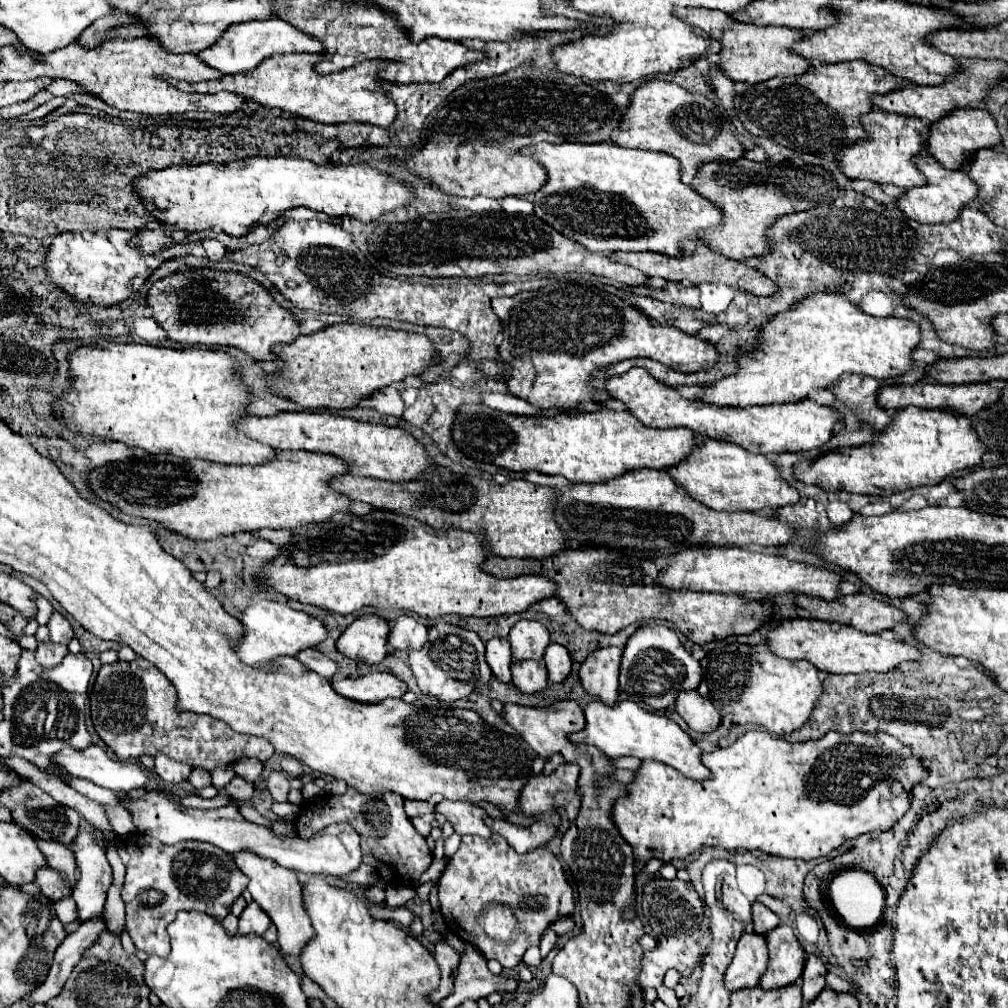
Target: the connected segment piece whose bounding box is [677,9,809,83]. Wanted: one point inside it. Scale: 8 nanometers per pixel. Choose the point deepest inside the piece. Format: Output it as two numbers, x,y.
752,54

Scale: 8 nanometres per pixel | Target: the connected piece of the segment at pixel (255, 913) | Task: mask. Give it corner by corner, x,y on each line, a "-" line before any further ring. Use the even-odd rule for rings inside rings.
255,901
247,903
247,907
243,909
243,913
239,917
239,933
241,935
251,935
251,933
263,935
269,925
271,925
271,919
263,913
263,909
259,905

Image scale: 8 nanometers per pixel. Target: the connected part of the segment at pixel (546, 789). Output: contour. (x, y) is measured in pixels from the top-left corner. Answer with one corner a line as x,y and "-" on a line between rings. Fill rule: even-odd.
575,763
559,765
551,775
535,775
525,785
519,803
523,813
538,816
555,807
563,807
568,819
573,822
581,806
578,788
579,767

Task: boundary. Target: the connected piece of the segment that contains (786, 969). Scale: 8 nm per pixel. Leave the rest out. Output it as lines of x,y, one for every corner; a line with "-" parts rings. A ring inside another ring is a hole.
779,925
767,935
769,941
769,967
761,977
763,989
775,989
795,983
805,965
805,949
801,947
799,939
795,937
793,927

